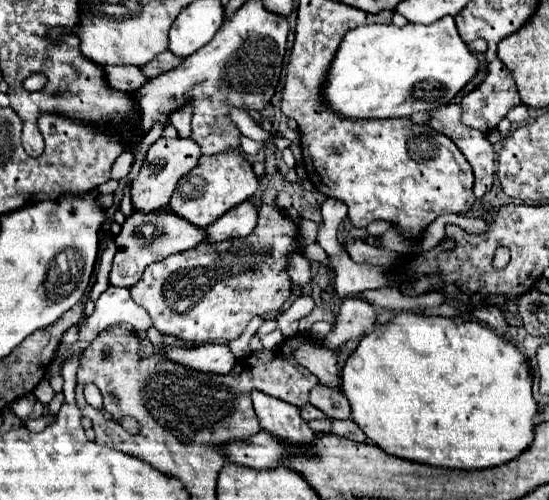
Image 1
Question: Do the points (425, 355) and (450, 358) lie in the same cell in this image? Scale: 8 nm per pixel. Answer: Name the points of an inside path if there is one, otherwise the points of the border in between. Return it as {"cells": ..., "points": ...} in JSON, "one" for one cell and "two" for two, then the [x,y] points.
{"cells":"one","points":[[436,359]]}

